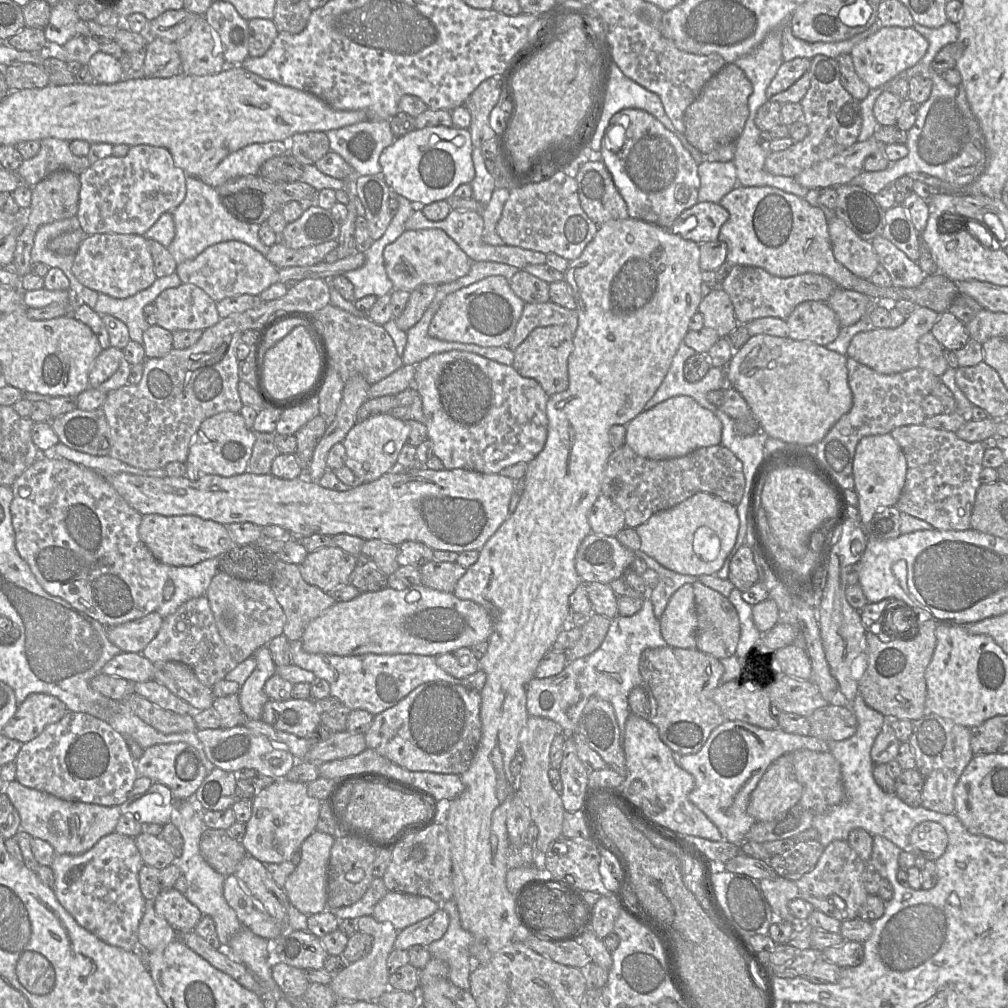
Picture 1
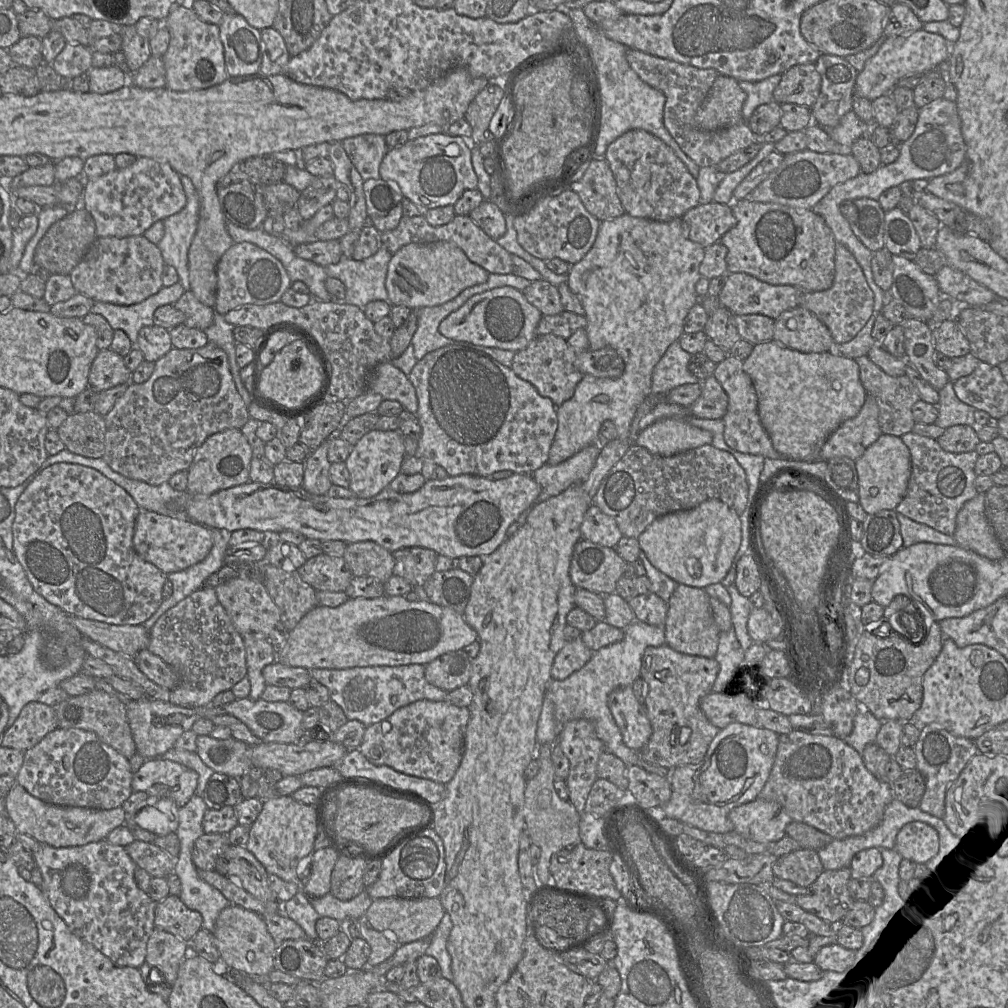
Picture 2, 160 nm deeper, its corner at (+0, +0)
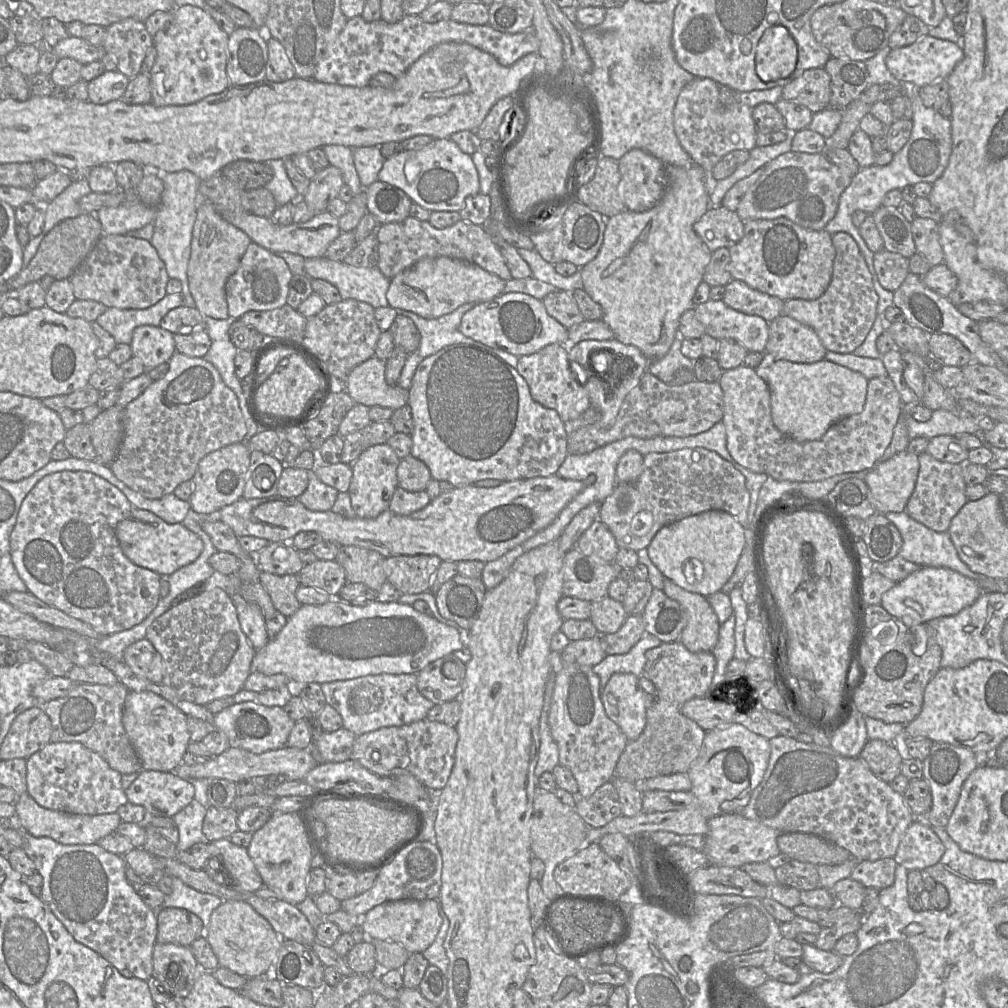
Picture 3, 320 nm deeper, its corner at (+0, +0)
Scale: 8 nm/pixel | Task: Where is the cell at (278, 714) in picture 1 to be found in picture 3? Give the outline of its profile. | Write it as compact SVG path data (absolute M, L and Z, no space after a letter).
M258 702L235 703L214 715L212 725L228 738L230 747L241 748L259 754L287 746L287 740L295 725L280 706L265 706Z

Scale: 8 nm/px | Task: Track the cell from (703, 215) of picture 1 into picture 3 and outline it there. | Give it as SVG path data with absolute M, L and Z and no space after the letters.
M722 205L711 206L699 218L693 228L711 252L719 248L731 248L744 236L744 221L736 211Z

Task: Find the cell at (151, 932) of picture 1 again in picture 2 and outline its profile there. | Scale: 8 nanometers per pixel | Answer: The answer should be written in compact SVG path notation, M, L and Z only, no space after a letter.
M155 927L147 942L145 961L158 968L166 983L172 986L182 961L193 956L193 948L188 942Z

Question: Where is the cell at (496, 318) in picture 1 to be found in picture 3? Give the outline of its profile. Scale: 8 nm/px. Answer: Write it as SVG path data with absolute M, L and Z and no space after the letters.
M519 292L502 293L490 301L476 304L463 315L459 331L490 348L503 350L518 357L535 353L549 344L566 344L568 339L568 329L547 313L542 300Z

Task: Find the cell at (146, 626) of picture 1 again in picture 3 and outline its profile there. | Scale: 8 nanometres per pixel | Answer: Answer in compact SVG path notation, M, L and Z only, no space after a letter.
M12 591L1 597L20 612L29 614L40 622L57 628L70 629L85 637L93 639L98 639L101 637L87 623L73 618L61 610L44 603L28 591Z

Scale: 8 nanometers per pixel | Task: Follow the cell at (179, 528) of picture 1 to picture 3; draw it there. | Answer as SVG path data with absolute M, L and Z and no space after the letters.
M132 509L130 515L117 524L115 531L124 555L135 565L160 576L170 576L193 563L203 551L203 542L197 534L182 523L169 524L148 510Z

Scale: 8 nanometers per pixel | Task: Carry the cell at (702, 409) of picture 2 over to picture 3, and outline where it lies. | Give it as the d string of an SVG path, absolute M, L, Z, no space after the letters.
M647 371L626 395L611 428L601 429L597 424L570 427L567 449L570 454L580 455L627 437L649 439L657 436L692 436L709 430L723 419L723 414L723 391L718 382L695 379L682 385L669 385Z

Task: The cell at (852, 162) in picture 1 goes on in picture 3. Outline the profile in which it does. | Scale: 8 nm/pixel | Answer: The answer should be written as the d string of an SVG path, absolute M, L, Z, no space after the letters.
M790 151L764 167L759 179L747 190L737 213L743 221L787 218L809 230L823 230L835 216L839 198L853 176L846 168L833 164L824 153Z

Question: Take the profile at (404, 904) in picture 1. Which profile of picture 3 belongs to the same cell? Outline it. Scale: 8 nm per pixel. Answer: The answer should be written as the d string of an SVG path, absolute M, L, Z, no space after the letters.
M437 899L389 901L373 907L361 917L364 942L383 940L399 943L410 954L423 953L434 942L442 921Z

